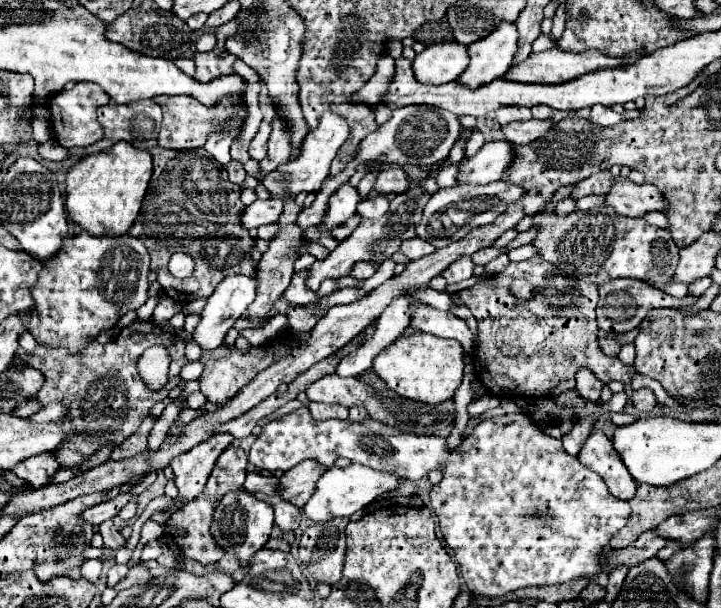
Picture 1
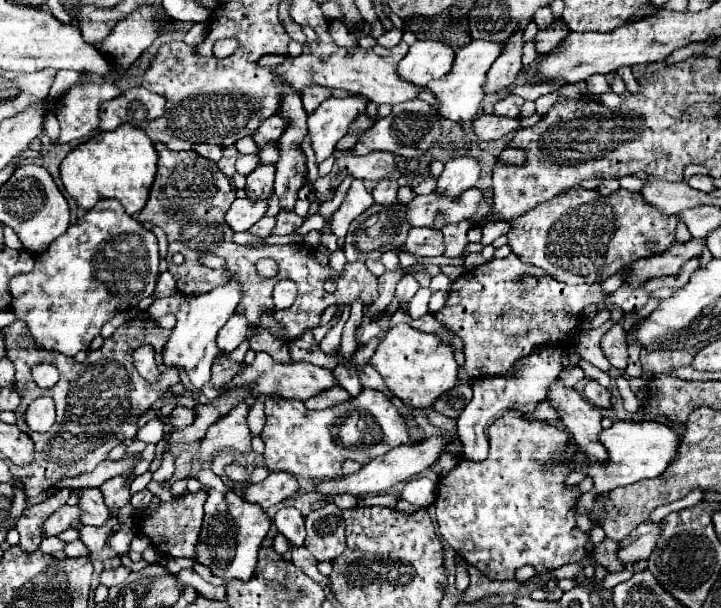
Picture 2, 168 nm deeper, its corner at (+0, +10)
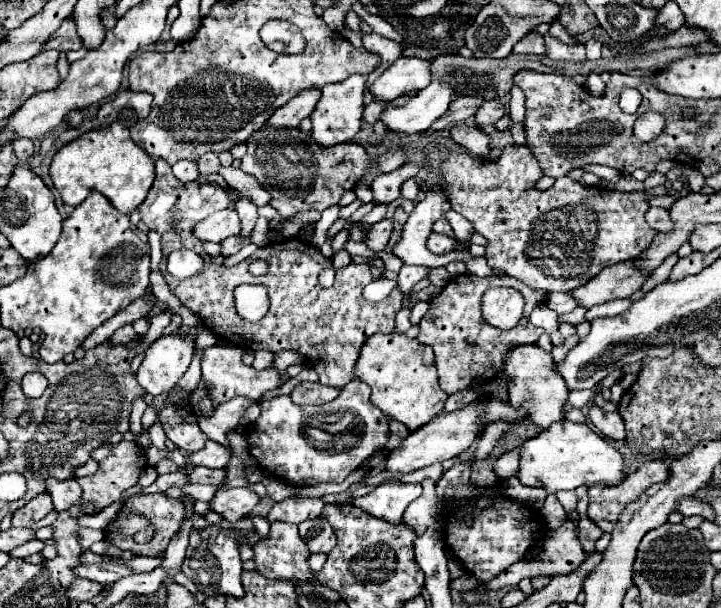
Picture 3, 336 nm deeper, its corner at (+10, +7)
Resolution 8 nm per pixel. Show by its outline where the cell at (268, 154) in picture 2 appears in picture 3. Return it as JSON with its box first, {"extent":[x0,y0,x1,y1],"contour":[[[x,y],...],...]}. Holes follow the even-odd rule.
{"extent":[240,124,372,220],"contour":[[[264,124],[260,132],[254,132],[246,140],[248,152],[242,158],[240,170],[254,176],[262,188],[270,192],[270,206],[278,210],[278,214],[286,220],[292,218],[296,212],[304,210],[326,210],[328,206],[336,204],[346,190],[352,190],[360,178],[364,178],[372,164],[364,146],[354,142],[334,144],[324,148],[312,140],[310,134],[302,134],[296,128],[278,128]]]}

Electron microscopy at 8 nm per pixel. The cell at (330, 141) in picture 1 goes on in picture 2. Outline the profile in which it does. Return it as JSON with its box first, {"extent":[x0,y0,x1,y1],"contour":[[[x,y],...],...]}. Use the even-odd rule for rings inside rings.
{"extent":[308,95,368,163],"contour":[[[362,95],[326,99],[310,117],[308,131],[312,139],[312,149],[316,153],[316,163],[322,163],[334,153],[336,143],[346,135],[350,121],[362,111],[366,111],[368,99]]]}

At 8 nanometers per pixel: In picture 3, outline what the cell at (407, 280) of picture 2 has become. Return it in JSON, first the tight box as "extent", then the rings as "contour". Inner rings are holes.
{"extent":[398,266,428,294],"contour":[[[402,266],[402,270],[398,272],[398,288],[404,292],[404,294],[408,294],[410,292],[410,288],[416,284],[416,282],[420,282],[422,278],[426,278],[428,276],[428,268],[426,266]]]}

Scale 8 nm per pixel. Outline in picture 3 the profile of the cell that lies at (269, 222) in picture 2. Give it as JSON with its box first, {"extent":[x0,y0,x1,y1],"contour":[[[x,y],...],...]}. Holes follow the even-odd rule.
{"extent":[220,236,250,256],"contour":[[[232,236],[232,238],[224,240],[224,242],[220,242],[220,254],[222,256],[232,256],[232,254],[236,254],[248,242],[250,240],[240,240],[240,236]]]}

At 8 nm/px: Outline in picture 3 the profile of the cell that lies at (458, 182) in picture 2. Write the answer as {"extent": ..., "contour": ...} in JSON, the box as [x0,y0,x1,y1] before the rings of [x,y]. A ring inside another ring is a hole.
{"extent":[394,190,454,268],"contour":[[[428,190],[426,198],[414,206],[414,212],[404,224],[402,240],[398,240],[394,246],[394,256],[398,256],[404,264],[422,264],[428,268],[438,268],[454,262],[452,254],[436,256],[426,248],[426,238],[432,232],[433,223],[448,210],[450,206],[444,192]]]}

